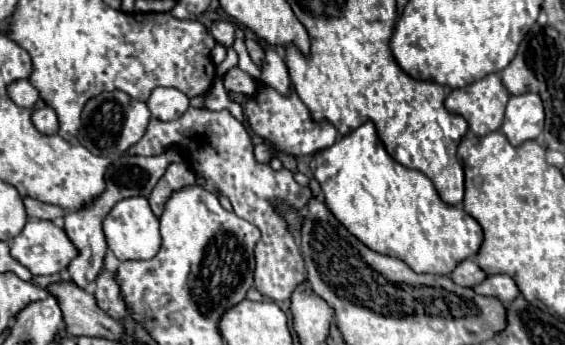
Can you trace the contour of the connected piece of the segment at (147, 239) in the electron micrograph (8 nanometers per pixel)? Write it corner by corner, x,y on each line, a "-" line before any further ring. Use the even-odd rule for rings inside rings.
129,197
121,199
111,213
103,221
103,233
107,239
109,249
115,253
119,261
129,261
129,259
151,259
157,255
161,247
161,235
159,235
159,219
149,207
147,197

